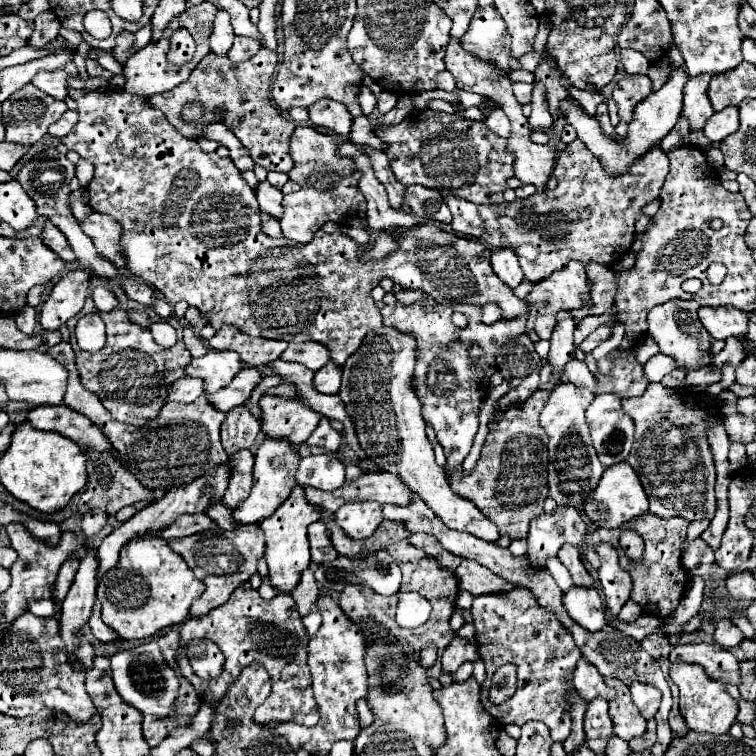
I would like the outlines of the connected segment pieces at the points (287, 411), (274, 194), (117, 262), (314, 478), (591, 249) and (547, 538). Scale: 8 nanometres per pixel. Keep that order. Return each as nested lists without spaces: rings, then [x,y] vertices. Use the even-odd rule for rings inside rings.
[[[261,397],[259,409],[263,413],[261,417],[261,431],[265,437],[271,439],[287,439],[289,443],[305,443],[307,437],[313,433],[313,429],[319,425],[321,415],[311,411],[307,405],[299,403],[297,399],[283,399],[283,397]]]
[[[261,181],[257,183],[257,189],[255,189],[255,197],[259,201],[259,207],[261,211],[273,215],[273,217],[281,217],[283,209],[281,209],[281,199],[283,199],[283,193],[279,189],[275,189],[271,183],[267,181]]]
[[[91,213],[83,223],[81,229],[93,239],[97,253],[105,259],[109,259],[115,267],[125,269],[127,261],[123,259],[123,249],[119,247],[119,239],[123,233],[123,227],[119,227],[119,223],[115,219],[111,219],[109,215],[101,215],[101,213]]]
[[[311,455],[301,459],[295,479],[301,487],[333,491],[345,483],[345,465],[331,455]]]
[[[575,139],[559,153],[559,159],[553,171],[559,183],[553,191],[535,193],[527,199],[515,199],[513,203],[501,203],[501,205],[473,205],[473,203],[467,203],[467,199],[459,199],[453,195],[447,195],[445,203],[449,205],[453,213],[451,227],[455,233],[469,235],[471,239],[479,239],[495,249],[507,247],[515,251],[525,277],[537,283],[547,279],[553,271],[563,269],[571,259],[581,263],[597,261],[607,267],[613,267],[623,257],[623,251],[627,253],[631,249],[631,243],[635,239],[635,217],[641,215],[643,205],[659,197],[659,191],[665,183],[667,173],[669,173],[669,159],[665,151],[661,147],[653,147],[629,169],[629,173],[621,177],[609,177],[607,171],[597,161],[597,157],[579,139]]]
[[[557,507],[553,513],[541,513],[531,521],[527,537],[531,565],[543,569],[547,557],[555,557],[563,543],[581,545],[585,533],[585,519],[575,507]]]

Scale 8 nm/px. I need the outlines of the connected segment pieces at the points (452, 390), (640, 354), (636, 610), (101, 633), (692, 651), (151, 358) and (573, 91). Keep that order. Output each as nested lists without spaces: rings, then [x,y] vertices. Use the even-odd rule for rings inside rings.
[[[425,297],[411,305],[395,303],[385,305],[381,309],[383,325],[395,327],[399,333],[407,333],[417,341],[417,363],[413,371],[413,391],[423,405],[423,417],[427,423],[433,425],[437,433],[437,441],[445,449],[447,469],[459,467],[467,457],[473,437],[479,429],[477,411],[481,399],[489,393],[489,377],[497,371],[495,355],[501,343],[525,333],[525,321],[529,315],[519,315],[519,319],[499,319],[493,325],[485,325],[481,321],[481,307],[479,305],[459,305],[459,307],[445,307],[439,305],[433,297]],[[461,311],[469,317],[469,325],[459,329],[453,325],[451,315]],[[459,337],[459,341],[455,341]],[[479,345],[481,357],[473,361],[469,357],[469,347]]]
[[[647,337],[647,339],[645,339],[645,343],[643,343],[641,347],[637,347],[635,351],[637,351],[637,359],[639,359],[639,363],[641,363],[641,365],[645,365],[653,355],[657,355],[657,353],[659,353],[659,345],[657,345],[651,337]]]
[[[629,599],[629,601],[623,605],[623,609],[621,609],[621,613],[619,613],[619,619],[625,621],[625,623],[633,623],[641,613],[643,613],[643,609],[641,609],[635,601]]]
[[[99,601],[95,603],[95,607],[93,607],[93,611],[91,611],[89,627],[91,627],[91,633],[95,635],[95,639],[101,641],[101,643],[111,643],[111,641],[117,639],[117,633],[101,621],[101,603],[99,603]]]
[[[697,643],[697,645],[675,645],[673,657],[679,659],[695,659],[697,665],[701,665],[707,673],[707,677],[715,681],[723,681],[729,685],[741,683],[739,673],[739,661],[731,651],[725,651],[719,645],[713,643]]]
[[[117,289],[115,295],[119,299],[119,307],[109,311],[109,313],[99,311],[101,319],[107,325],[107,343],[105,343],[105,347],[97,353],[87,353],[87,351],[81,351],[77,341],[75,341],[75,325],[77,325],[79,317],[85,315],[85,313],[95,311],[95,303],[93,303],[91,295],[85,301],[83,313],[79,313],[79,315],[75,315],[67,321],[67,327],[71,331],[71,345],[77,353],[77,369],[79,369],[79,375],[81,375],[81,383],[103,401],[103,407],[121,423],[145,425],[149,419],[157,417],[159,409],[165,403],[169,385],[175,379],[185,375],[185,367],[187,367],[187,363],[191,363],[191,355],[183,345],[183,337],[181,337],[183,325],[179,323],[177,317],[173,317],[173,327],[177,329],[177,343],[169,349],[159,347],[153,341],[149,329],[131,323],[129,317],[127,317],[129,309],[145,311],[145,307],[131,301],[131,299],[127,299],[127,295],[121,289]]]
[[[561,72],[561,80],[567,91],[569,91],[570,96],[577,100],[584,110],[592,116],[595,115],[596,107],[600,103],[607,102],[606,96],[604,96],[601,92],[593,93],[590,91],[579,90],[571,86],[569,80],[565,77],[565,75],[563,75],[563,72]]]

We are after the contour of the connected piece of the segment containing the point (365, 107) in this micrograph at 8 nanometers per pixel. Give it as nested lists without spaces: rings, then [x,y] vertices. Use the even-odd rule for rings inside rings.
[[[361,87],[358,95],[359,105],[361,105],[361,111],[363,115],[371,115],[375,105],[377,105],[377,97],[369,91],[369,87]]]

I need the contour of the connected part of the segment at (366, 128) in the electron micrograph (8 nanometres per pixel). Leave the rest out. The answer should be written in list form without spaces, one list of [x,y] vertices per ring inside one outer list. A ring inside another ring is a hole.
[[[355,117],[355,119],[353,119],[353,127],[351,127],[349,139],[351,139],[353,143],[355,143],[355,141],[361,141],[361,143],[365,143],[365,145],[369,145],[369,147],[383,149],[383,143],[375,137],[373,127],[371,127],[371,123],[369,123],[367,117]]]

